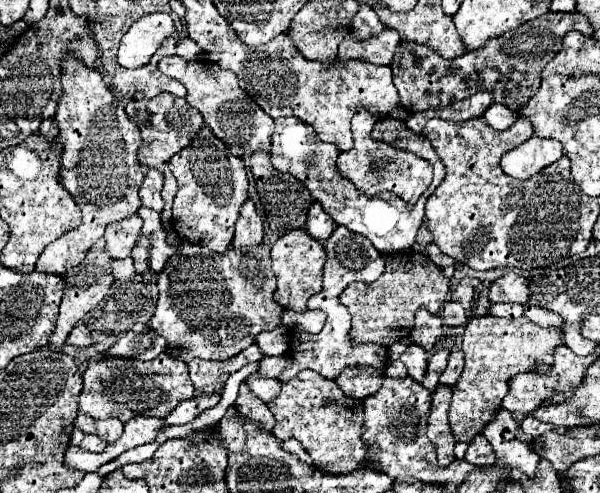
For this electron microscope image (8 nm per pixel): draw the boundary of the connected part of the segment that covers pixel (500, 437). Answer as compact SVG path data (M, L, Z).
M499 409L495 417L482 429L496 455L496 464L523 469L527 475L535 475L539 455L523 443L523 433L517 421L505 409Z

